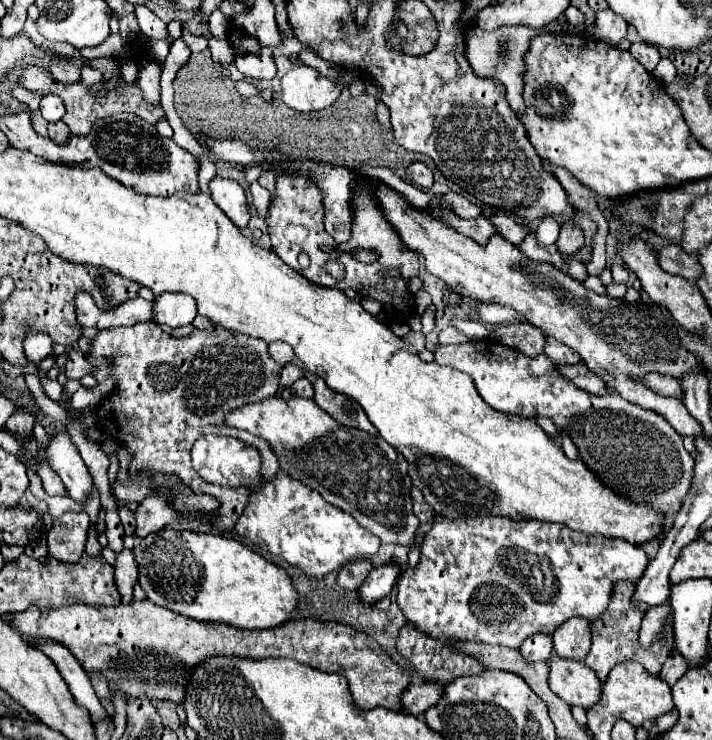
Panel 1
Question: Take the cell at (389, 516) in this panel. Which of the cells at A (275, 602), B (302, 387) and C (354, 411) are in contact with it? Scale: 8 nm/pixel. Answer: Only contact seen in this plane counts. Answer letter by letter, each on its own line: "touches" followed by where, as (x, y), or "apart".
A: apart
B: touches (302, 397)
C: touches (342, 423)

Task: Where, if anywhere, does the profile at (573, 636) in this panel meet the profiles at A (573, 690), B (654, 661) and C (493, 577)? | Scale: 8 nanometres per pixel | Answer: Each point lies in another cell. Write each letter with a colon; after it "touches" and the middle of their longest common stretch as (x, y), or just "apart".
A: touches (568, 658)
B: touches (591, 641)
C: touches (568, 619)

